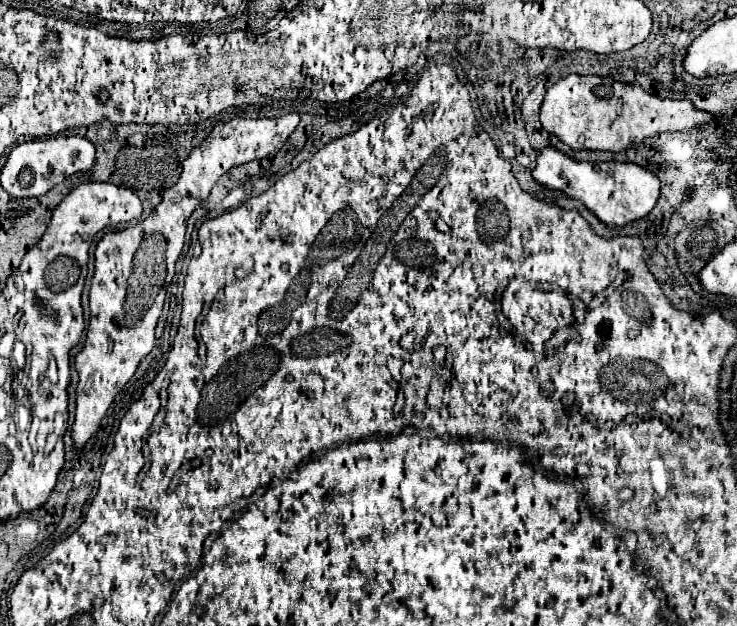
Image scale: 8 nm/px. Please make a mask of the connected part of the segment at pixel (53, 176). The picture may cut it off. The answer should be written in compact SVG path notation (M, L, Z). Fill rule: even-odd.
M55 136L37 142L25 142L11 150L3 170L1 170L1 186L7 194L15 198L33 198L47 194L59 178L69 178L77 172L91 170L95 162L95 146L87 138L79 136Z

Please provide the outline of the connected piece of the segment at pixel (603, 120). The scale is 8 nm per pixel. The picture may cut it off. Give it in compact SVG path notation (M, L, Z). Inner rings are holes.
M565 76L547 88L541 104L543 128L563 140L569 148L587 150L621 152L661 132L695 130L717 122L719 118L715 114L693 108L687 98L661 100L645 92L641 86L617 82L609 76Z

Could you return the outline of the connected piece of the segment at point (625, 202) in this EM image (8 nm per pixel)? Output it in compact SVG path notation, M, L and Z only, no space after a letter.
M549 146L539 150L537 164L531 174L539 184L581 200L607 226L625 226L647 216L659 198L659 178L639 164L579 162Z

